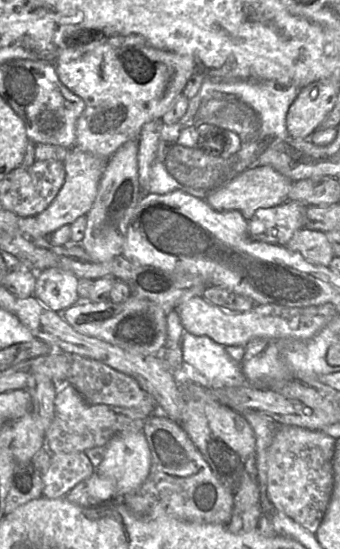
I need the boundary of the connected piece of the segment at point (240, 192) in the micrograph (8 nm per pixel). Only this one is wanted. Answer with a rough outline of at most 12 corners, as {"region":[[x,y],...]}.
{"region":[[250,167],[205,201],[249,220],[288,201],[292,180]]}

